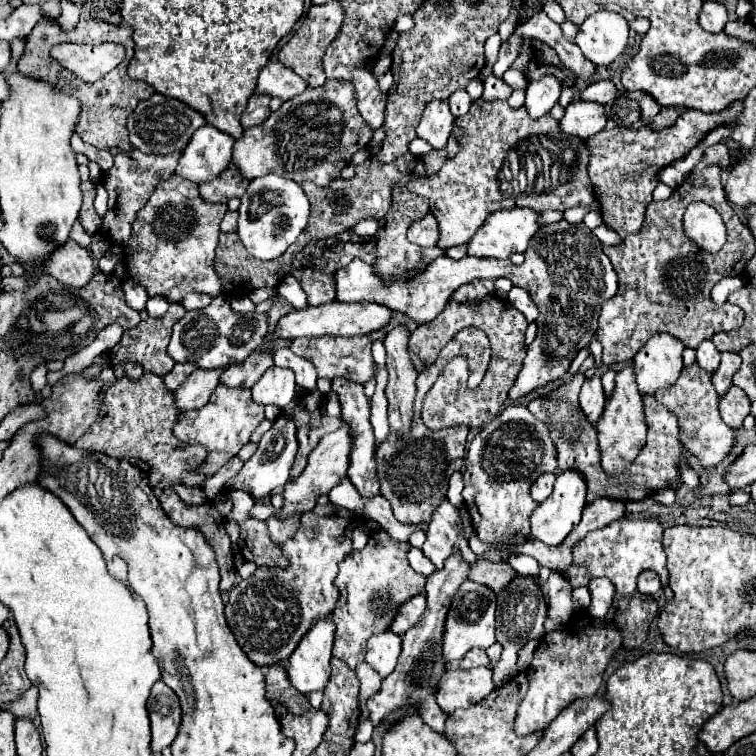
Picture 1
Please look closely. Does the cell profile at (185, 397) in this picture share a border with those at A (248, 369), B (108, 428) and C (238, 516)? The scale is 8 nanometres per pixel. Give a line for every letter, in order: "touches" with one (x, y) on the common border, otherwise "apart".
A: touches (221, 375)
B: touches (176, 402)
C: apart

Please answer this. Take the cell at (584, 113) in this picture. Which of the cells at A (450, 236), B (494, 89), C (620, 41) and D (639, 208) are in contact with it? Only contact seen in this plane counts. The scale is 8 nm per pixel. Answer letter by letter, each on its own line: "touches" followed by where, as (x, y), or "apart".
A: touches (569, 134)
B: apart
C: apart
D: touches (599, 131)

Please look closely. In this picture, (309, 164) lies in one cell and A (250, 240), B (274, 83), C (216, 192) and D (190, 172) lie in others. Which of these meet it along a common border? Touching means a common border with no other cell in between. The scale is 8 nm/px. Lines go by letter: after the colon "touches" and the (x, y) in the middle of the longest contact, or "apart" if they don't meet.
A: touches (280, 175)
B: touches (297, 95)
C: touches (239, 172)
D: touches (231, 152)

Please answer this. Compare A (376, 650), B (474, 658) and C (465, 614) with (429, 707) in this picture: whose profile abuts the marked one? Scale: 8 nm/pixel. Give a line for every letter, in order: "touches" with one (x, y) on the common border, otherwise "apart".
A: apart
B: apart
C: apart

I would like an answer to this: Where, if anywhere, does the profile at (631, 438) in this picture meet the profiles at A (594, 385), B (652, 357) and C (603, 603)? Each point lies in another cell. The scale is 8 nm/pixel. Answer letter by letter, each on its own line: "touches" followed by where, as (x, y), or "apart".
A: touches (602, 412)
B: touches (635, 380)
C: apart

